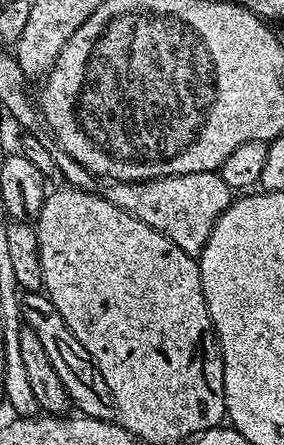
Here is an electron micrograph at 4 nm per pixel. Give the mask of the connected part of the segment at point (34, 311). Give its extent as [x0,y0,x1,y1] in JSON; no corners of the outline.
[20,290,117,420]

